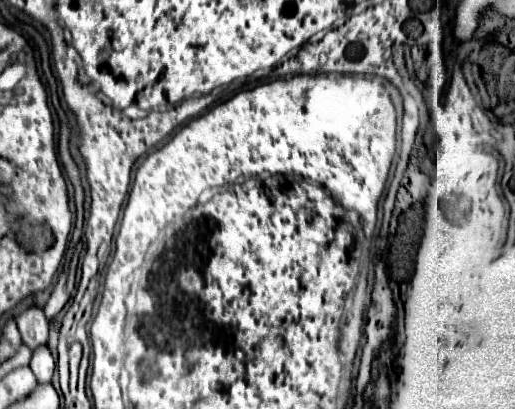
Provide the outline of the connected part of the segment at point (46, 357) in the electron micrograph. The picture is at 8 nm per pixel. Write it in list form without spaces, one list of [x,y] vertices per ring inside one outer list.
[[[41,345],[35,349],[35,353],[31,357],[31,369],[33,369],[37,381],[51,381],[53,371],[55,371],[55,359],[47,345]]]

